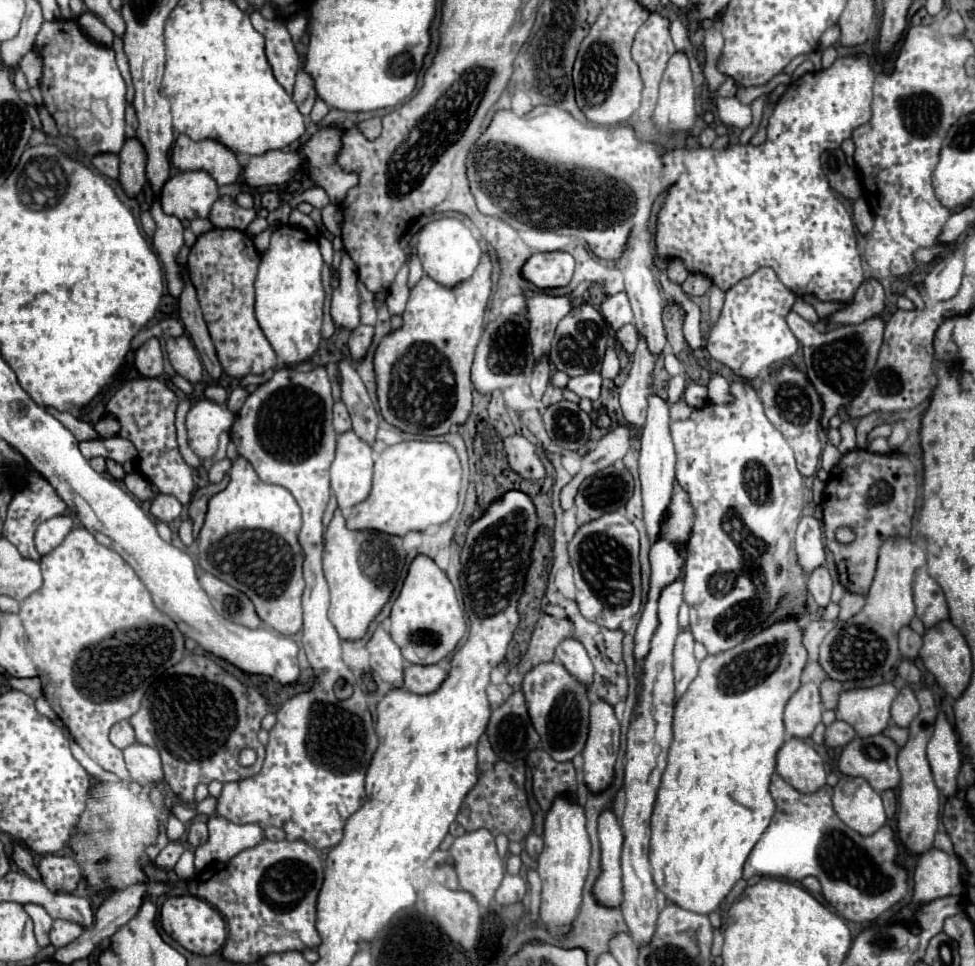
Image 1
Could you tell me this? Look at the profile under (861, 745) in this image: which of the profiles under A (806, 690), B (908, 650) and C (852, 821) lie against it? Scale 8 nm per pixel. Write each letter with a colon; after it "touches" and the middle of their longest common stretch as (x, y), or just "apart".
A: apart
B: apart
C: touches (865, 779)

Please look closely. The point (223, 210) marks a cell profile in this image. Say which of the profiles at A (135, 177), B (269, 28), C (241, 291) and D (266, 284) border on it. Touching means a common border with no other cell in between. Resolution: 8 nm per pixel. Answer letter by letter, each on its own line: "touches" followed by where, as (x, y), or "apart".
A: apart
B: apart
C: touches (230, 227)
D: apart

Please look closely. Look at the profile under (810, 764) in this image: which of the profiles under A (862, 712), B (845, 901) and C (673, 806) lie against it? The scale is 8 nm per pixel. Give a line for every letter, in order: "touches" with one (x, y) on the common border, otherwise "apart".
A: apart
B: touches (815, 790)
C: touches (777, 754)

